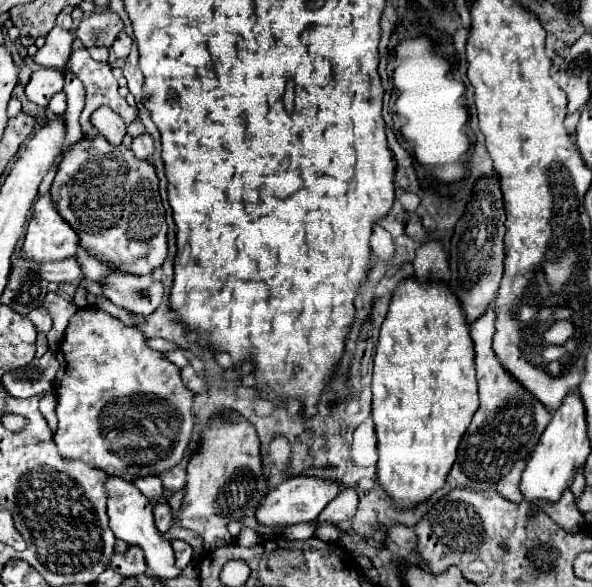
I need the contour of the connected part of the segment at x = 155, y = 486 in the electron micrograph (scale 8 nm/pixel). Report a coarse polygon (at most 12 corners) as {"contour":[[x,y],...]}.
{"contour":[[159,477],[137,479],[147,499],[161,499],[165,491]]}

